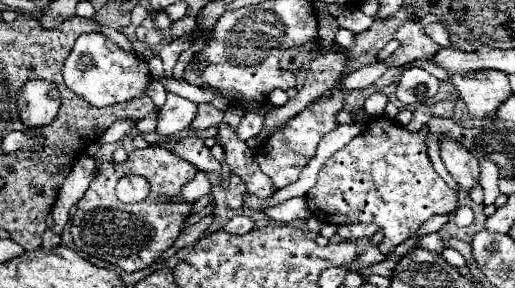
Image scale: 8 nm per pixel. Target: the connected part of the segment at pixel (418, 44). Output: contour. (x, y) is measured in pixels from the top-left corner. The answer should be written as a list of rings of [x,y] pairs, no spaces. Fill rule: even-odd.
[[[405,22],[395,32],[395,38],[401,42],[401,48],[385,60],[387,66],[401,66],[401,64],[407,64],[417,58],[431,58],[439,50],[439,44],[435,44],[425,34],[425,30],[419,22]]]

